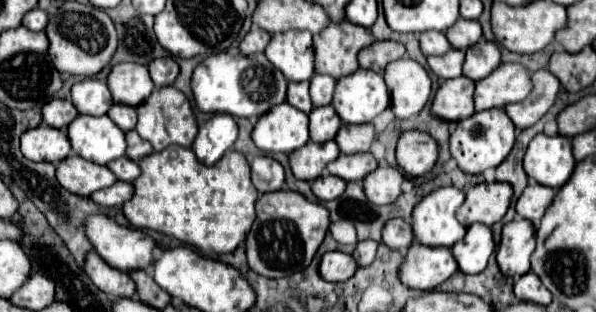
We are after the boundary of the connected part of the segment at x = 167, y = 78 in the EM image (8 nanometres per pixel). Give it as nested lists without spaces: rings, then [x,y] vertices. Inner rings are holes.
[[[172,57],[154,59],[154,61],[148,65],[148,71],[150,71],[150,77],[152,77],[152,81],[154,81],[156,87],[172,85],[174,79],[178,77],[178,73],[180,73],[178,63],[176,63]]]

